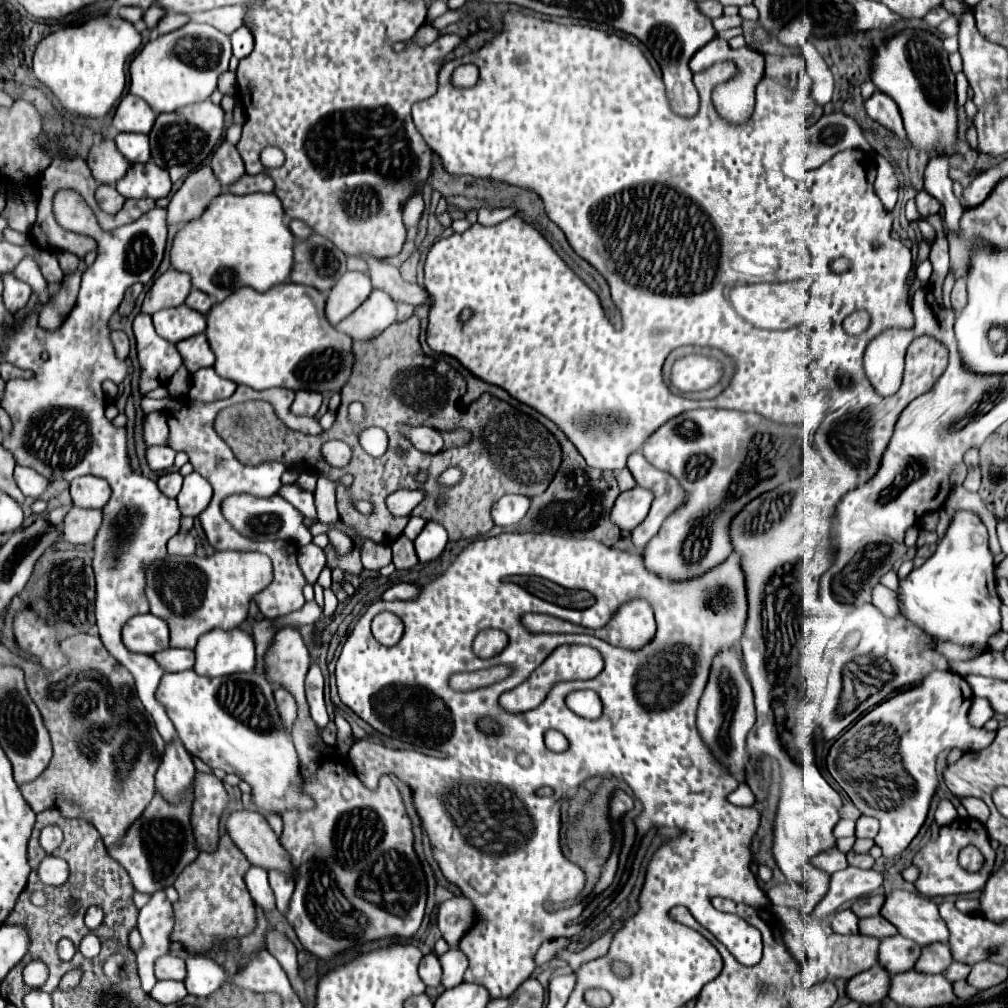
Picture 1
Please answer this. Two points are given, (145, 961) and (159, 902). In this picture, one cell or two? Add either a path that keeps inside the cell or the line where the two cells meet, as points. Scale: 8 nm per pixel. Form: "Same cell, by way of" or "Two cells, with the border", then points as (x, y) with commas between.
Same cell, by way of (150, 954), (141, 922)

